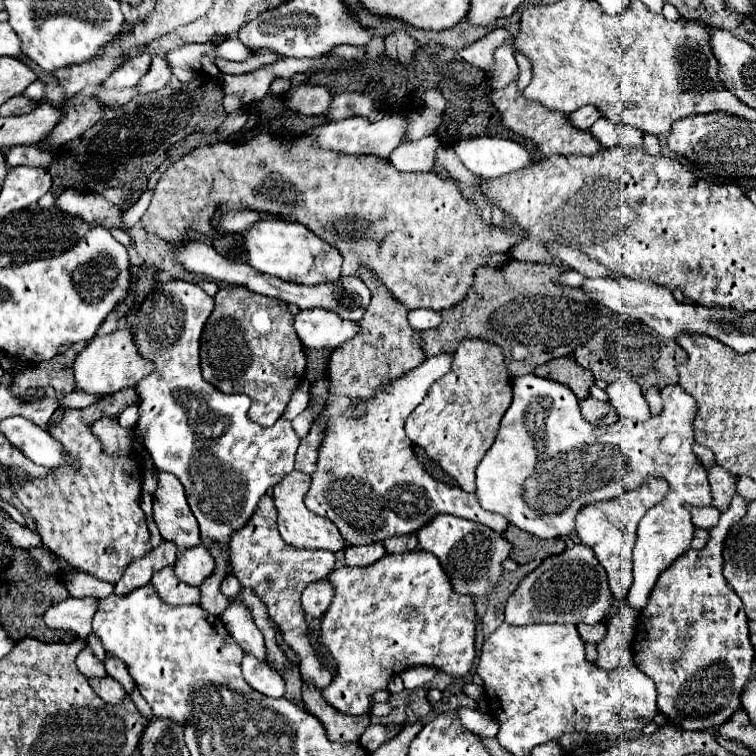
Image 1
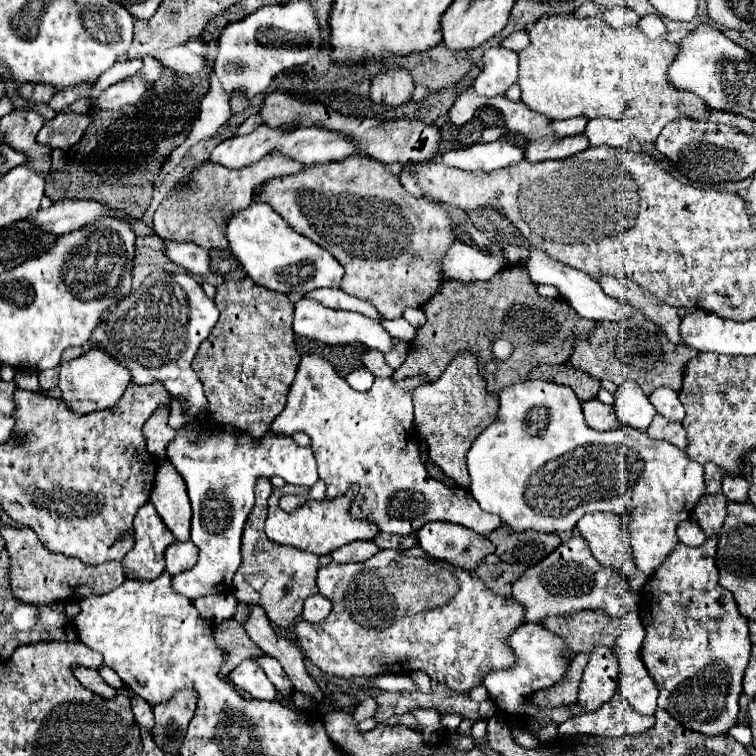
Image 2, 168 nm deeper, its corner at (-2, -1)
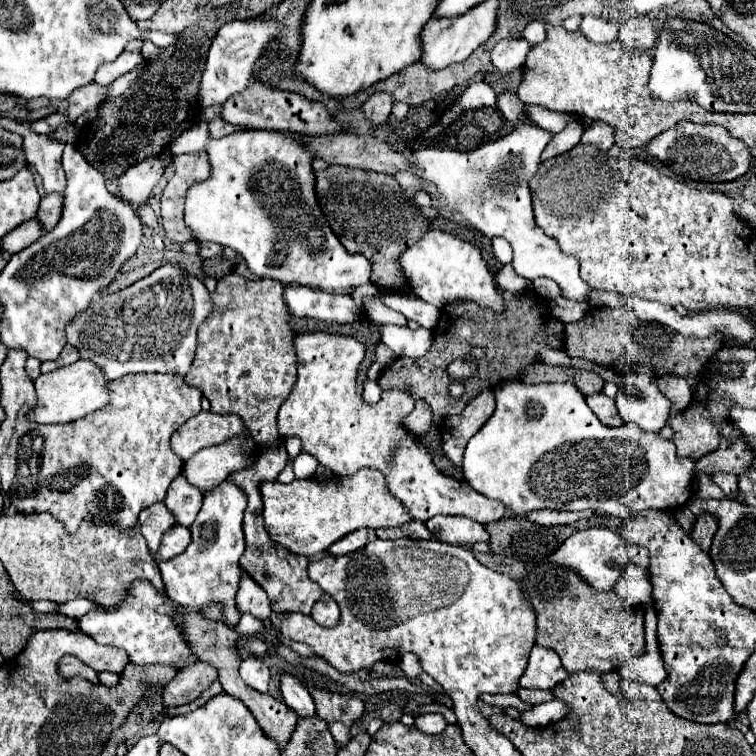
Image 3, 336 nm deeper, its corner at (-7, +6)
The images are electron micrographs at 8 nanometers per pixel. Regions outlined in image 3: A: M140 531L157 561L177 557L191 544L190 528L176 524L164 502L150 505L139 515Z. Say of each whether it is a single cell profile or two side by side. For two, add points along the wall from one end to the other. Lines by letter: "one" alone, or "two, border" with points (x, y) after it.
A: two, border (176, 524), (173, 524), (161, 536), (157, 554)

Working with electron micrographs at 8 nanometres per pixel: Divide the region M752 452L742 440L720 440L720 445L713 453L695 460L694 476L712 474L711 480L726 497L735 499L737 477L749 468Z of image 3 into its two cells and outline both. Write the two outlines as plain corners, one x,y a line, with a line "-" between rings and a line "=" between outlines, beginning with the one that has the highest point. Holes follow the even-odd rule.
720,440
716,451
695,460
694,476
720,472
740,475
748,470
751,461
752,452
748,450
748,445
744,444
742,440
=
720,472
712,474
711,480
725,493
726,497
735,499
737,477
738,475
734,475
734,473

